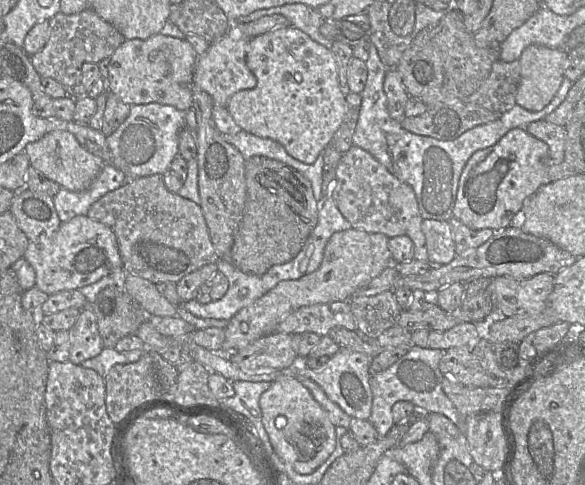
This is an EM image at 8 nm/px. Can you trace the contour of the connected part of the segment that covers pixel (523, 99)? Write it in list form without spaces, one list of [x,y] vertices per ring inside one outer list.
[[[532,44],[520,56],[520,81],[516,103],[530,111],[541,111],[554,98],[567,68],[568,51]]]

